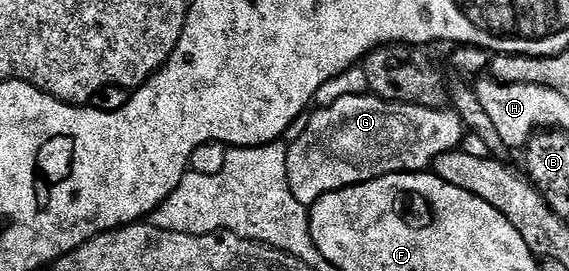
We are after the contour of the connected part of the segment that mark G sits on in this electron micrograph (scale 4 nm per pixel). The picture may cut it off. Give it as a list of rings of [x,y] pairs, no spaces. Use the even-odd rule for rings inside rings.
[[[372,93],[345,95],[330,107],[314,110],[309,115],[309,124],[303,137],[288,144],[287,181],[291,185],[291,193],[295,193],[295,201],[308,209],[327,193],[335,193],[339,189],[354,187],[384,175],[400,175],[402,171],[428,172],[434,161],[443,157],[443,153],[458,150],[462,146],[461,138],[466,135],[466,127],[452,109],[394,103]]]

